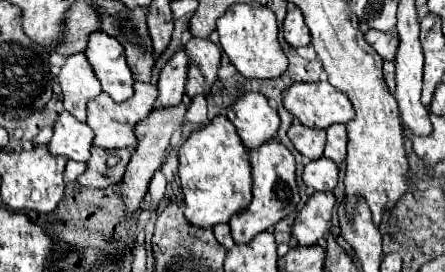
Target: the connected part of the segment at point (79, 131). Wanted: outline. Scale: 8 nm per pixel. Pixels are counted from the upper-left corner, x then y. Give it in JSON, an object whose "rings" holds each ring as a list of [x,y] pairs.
{"rings":[[[67,110],[59,112],[53,124],[53,136],[47,144],[53,156],[65,156],[75,162],[89,160],[89,148],[93,142],[93,132],[85,122],[79,122]]]}

